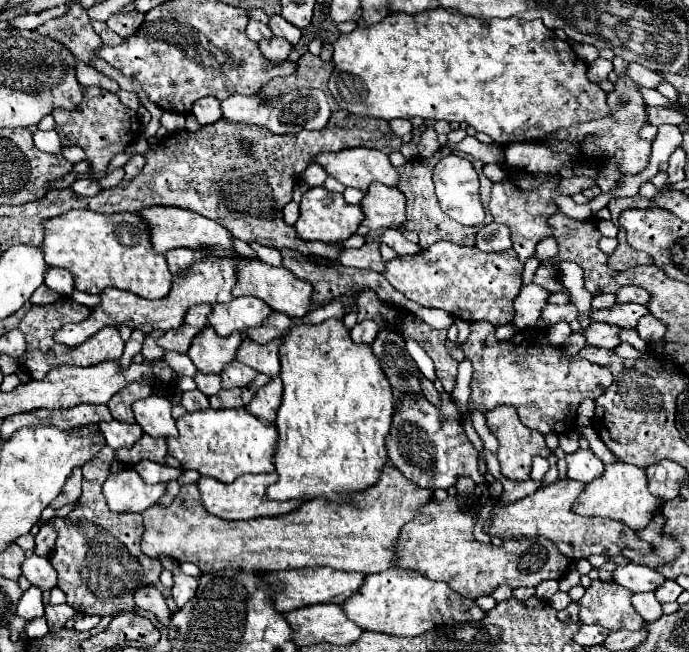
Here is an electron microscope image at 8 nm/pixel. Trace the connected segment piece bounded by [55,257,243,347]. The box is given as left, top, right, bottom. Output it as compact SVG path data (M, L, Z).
M219 257L219 259L199 259L195 261L195 265L191 265L187 269L187 273L177 275L173 279L173 287L169 291L167 297L163 299L143 299L139 295L133 295L129 291L121 291L121 289L105 289L101 295L101 303L95 307L95 311L91 311L89 319L85 319L83 323L77 325L63 325L57 333L55 333L55 341L59 341L61 345L67 347L75 347L79 343L83 343L87 337L91 337L95 331L103 329L105 325L115 325L119 327L121 323L127 323L133 329L141 329L145 333L151 333L155 329L177 329L179 325L183 325L183 317L187 315L187 309L191 309L193 305L199 303L227 303L233 299L231 289L235 287L237 281L237 271L235 267L241 265L243 259L241 257Z

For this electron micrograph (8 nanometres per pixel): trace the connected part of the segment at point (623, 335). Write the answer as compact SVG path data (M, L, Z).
M623 329L620 333L620 340L630 343L639 351L646 351L648 344L643 341L635 329Z

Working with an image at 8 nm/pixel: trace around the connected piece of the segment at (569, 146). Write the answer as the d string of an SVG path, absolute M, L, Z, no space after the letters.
M623 73L615 83L615 91L607 95L607 103L609 103L611 113L613 113L611 119L589 121L589 123L575 125L575 127L569 127L569 129L559 129L545 143L551 149L567 151L569 155L577 155L581 159L583 159L583 155L587 159L597 157L597 161L601 165L605 165L607 161L617 161L619 167L621 167L621 173L637 175L639 171L643 171L647 167L649 155L651 155L651 141L639 137L639 129L647 123L645 101L639 93L639 85L635 81L631 81L627 77L627 73Z

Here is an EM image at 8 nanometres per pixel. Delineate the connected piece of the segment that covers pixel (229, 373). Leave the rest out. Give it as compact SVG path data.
M235 361L235 365L227 365L227 369L221 373L223 379L223 389L243 389L247 387L259 373L239 361Z

